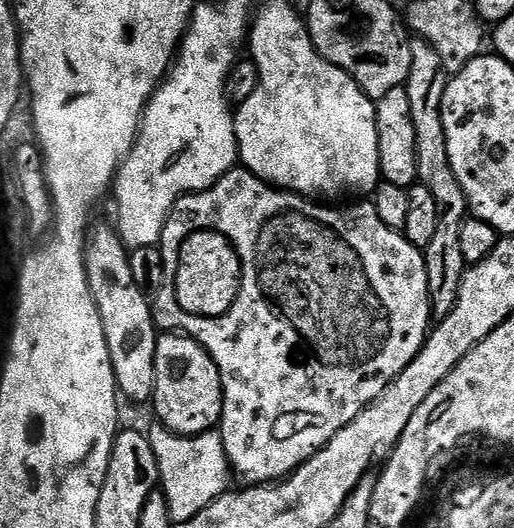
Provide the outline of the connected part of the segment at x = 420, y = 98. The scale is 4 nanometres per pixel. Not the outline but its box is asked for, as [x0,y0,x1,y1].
[406,37,468,319]

